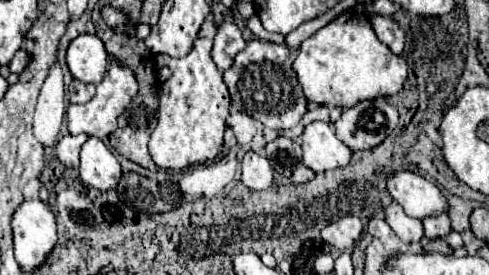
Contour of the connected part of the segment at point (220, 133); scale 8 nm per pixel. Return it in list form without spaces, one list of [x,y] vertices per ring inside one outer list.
[[[208,18],[198,32],[194,48],[184,58],[171,58],[164,54],[156,56],[158,67],[167,66],[172,76],[160,86],[158,124],[152,132],[148,150],[158,168],[186,168],[192,164],[204,164],[216,160],[222,152],[226,118],[230,114],[230,94],[222,80],[222,72],[214,66],[210,50],[214,44],[216,22]]]

